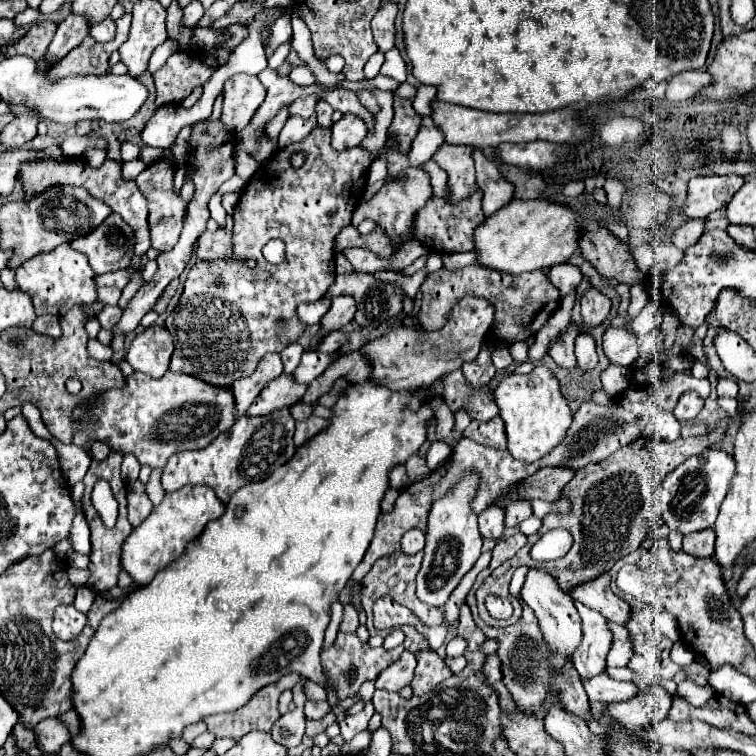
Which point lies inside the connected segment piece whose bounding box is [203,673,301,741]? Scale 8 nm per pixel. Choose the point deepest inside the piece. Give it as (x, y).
(261, 712)

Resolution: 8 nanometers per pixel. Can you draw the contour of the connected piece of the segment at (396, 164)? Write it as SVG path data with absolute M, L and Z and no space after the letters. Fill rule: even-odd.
M391 147L389 155L387 155L387 163L389 163L389 175L395 175L399 179L395 183L385 185L371 201L359 203L357 209L355 209L355 213L353 213L353 221L351 223L353 223L353 227L357 227L363 219L373 219L381 227L387 229L387 233L389 233L391 239L407 241L407 239L411 239L411 231L409 231L411 225L409 223L413 223L413 217L415 217L417 209L421 209L427 203L427 199L431 197L429 175L423 169L419 169L419 167L411 169L409 161L407 161L407 155L395 151L395 147Z

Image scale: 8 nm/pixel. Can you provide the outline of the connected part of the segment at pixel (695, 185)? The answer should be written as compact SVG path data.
M699 175L689 181L685 215L707 217L711 211L725 207L741 189L741 175Z

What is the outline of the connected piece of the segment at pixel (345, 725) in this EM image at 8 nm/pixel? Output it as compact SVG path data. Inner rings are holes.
M365 703L363 711L359 711L357 715L349 715L341 721L341 736L346 742L349 742L357 733L365 731L367 729L367 723L369 719L373 717L375 709L373 709L373 703Z

